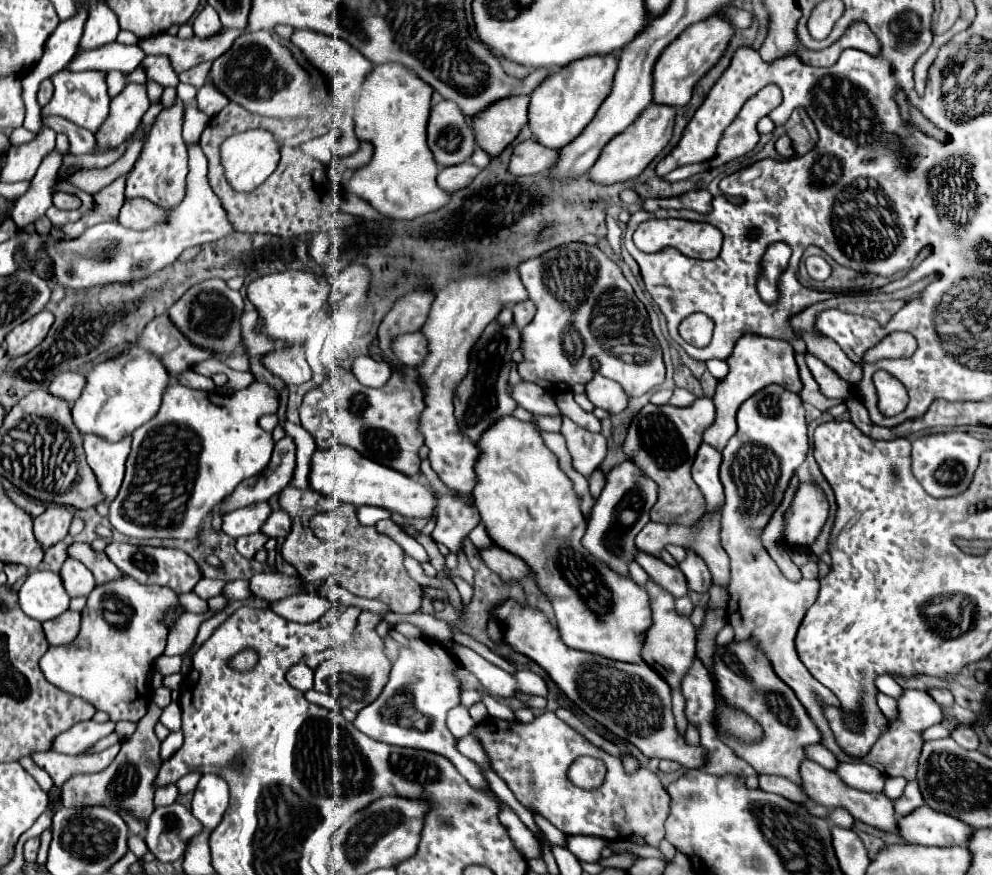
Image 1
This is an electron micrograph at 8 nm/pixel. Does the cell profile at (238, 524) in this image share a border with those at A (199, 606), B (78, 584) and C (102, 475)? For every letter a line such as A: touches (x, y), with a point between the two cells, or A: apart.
A: apart
B: apart
C: apart

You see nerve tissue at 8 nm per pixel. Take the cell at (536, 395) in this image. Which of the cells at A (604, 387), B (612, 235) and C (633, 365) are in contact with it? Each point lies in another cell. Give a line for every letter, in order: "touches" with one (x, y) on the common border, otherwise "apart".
A: apart
B: apart
C: touches (538, 385)

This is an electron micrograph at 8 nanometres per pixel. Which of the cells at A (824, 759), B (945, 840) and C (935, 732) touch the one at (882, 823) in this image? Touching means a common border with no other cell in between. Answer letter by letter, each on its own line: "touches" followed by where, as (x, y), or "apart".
A: touches (821, 765)
B: touches (897, 827)
C: apart

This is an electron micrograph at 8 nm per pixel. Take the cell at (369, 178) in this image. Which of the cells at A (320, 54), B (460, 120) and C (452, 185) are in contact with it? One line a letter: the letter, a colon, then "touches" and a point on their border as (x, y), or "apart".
A: touches (366, 77)
B: touches (428, 143)
C: touches (438, 184)

